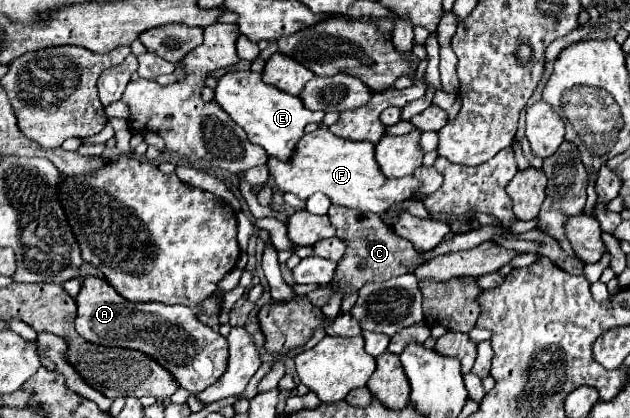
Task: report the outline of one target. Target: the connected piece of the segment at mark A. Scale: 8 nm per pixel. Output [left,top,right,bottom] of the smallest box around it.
[76,276,228,394]

